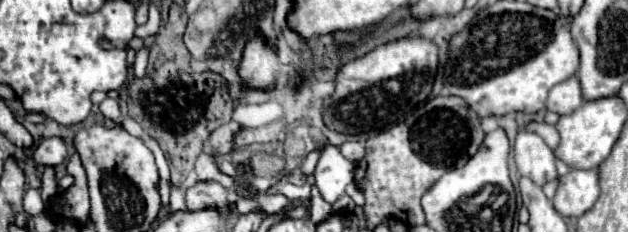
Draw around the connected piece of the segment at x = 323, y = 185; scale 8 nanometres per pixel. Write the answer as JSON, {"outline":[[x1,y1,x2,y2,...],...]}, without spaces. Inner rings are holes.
{"outline":[[326,145,314,169,314,185,320,195,326,197,328,203,336,203,344,195,346,185,352,181,354,165,342,157,338,147]]}

